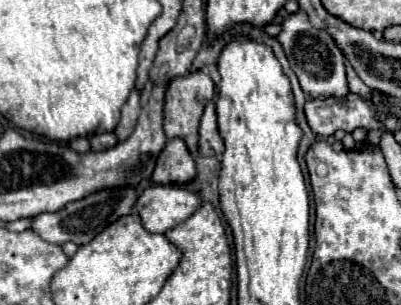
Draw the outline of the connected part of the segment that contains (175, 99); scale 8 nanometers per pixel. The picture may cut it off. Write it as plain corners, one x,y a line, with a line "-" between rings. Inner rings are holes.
202,70
188,72
186,76
176,76
168,82
166,98
164,98
164,132
168,138
182,138
192,156
198,156
198,124
204,112
206,102
214,96
214,82

